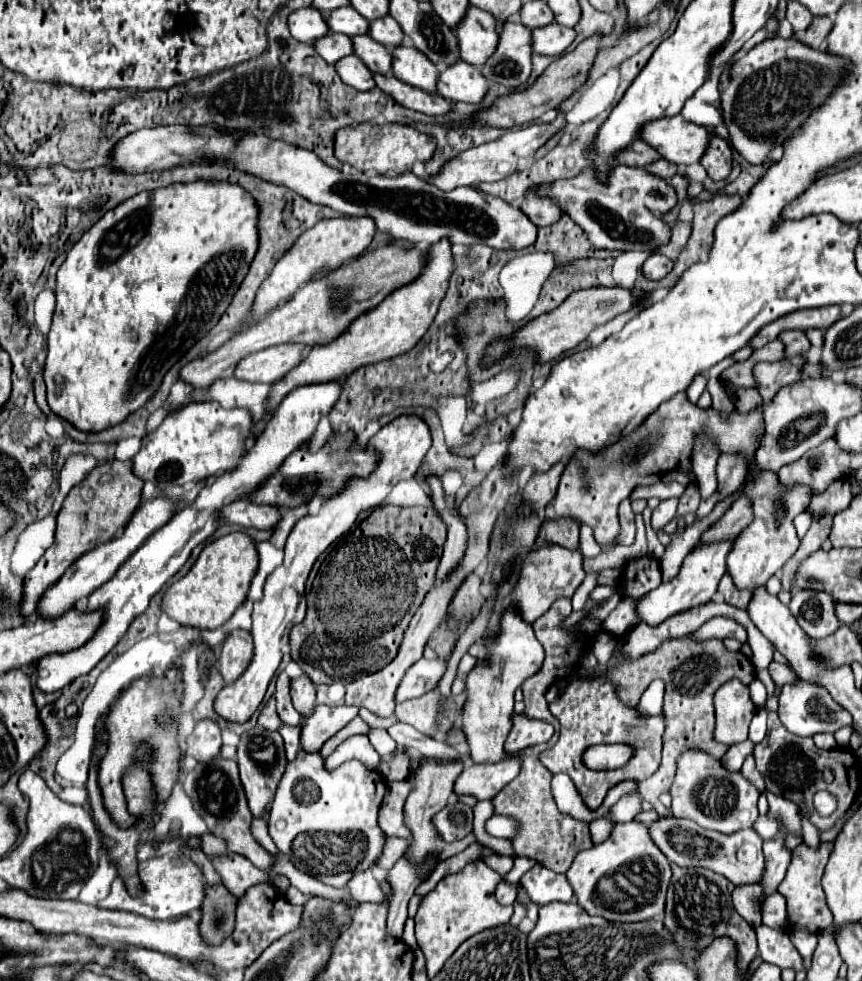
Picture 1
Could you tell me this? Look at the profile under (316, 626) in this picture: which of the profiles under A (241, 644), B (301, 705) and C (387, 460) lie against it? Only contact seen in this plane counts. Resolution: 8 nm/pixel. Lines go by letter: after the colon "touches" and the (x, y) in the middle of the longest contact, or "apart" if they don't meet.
A: apart
B: touches (310, 679)
C: touches (298, 622)

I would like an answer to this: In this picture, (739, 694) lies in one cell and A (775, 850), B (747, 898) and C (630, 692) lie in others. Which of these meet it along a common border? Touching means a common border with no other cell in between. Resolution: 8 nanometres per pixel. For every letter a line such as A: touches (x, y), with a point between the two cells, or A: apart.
A: apart
B: apart
C: touches (714, 708)

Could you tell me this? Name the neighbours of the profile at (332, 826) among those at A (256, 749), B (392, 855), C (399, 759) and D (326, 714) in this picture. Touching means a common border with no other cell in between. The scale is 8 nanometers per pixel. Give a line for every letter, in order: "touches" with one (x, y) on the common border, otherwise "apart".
A: touches (277, 788)
B: touches (382, 848)
C: touches (382, 775)
D: touches (309, 752)

